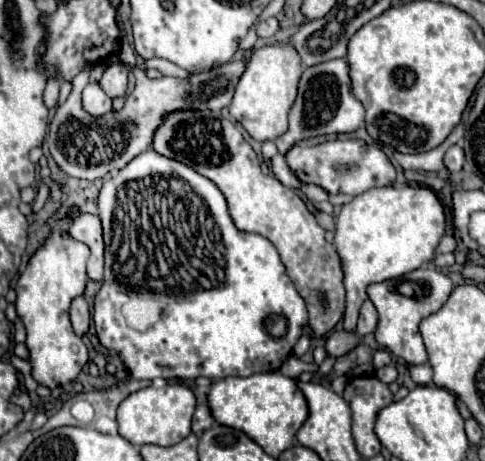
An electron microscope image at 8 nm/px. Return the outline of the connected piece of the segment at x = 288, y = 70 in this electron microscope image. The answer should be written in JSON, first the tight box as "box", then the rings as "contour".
{"box":[229,44,303,142],"contour":[[[273,44],[261,50],[255,50],[247,62],[247,68],[235,88],[235,96],[229,104],[231,116],[249,132],[257,142],[277,140],[287,132],[287,114],[297,96],[297,82],[303,72],[297,52],[287,44]]]}

